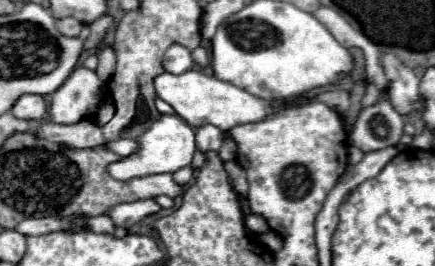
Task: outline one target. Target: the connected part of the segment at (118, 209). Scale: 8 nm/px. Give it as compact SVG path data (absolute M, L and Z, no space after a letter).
M144 198L144 200L136 200L136 202L126 202L120 206L114 206L108 216L112 216L116 226L124 226L130 228L134 224L138 224L142 218L160 212L162 208L152 200L152 198Z

